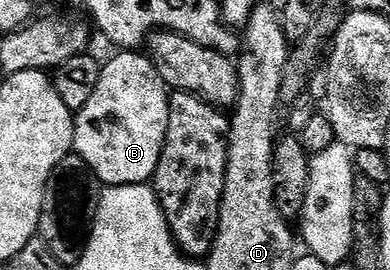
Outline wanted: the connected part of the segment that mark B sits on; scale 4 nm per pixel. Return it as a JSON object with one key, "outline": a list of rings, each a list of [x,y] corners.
{"outline":[[[123,50],[115,55],[119,56],[103,64],[101,82],[97,82],[93,98],[89,98],[75,116],[74,146],[74,151],[93,170],[100,185],[112,188],[145,184],[154,177],[169,126],[169,89],[161,74],[157,74],[155,65],[146,55],[135,50]]]}

